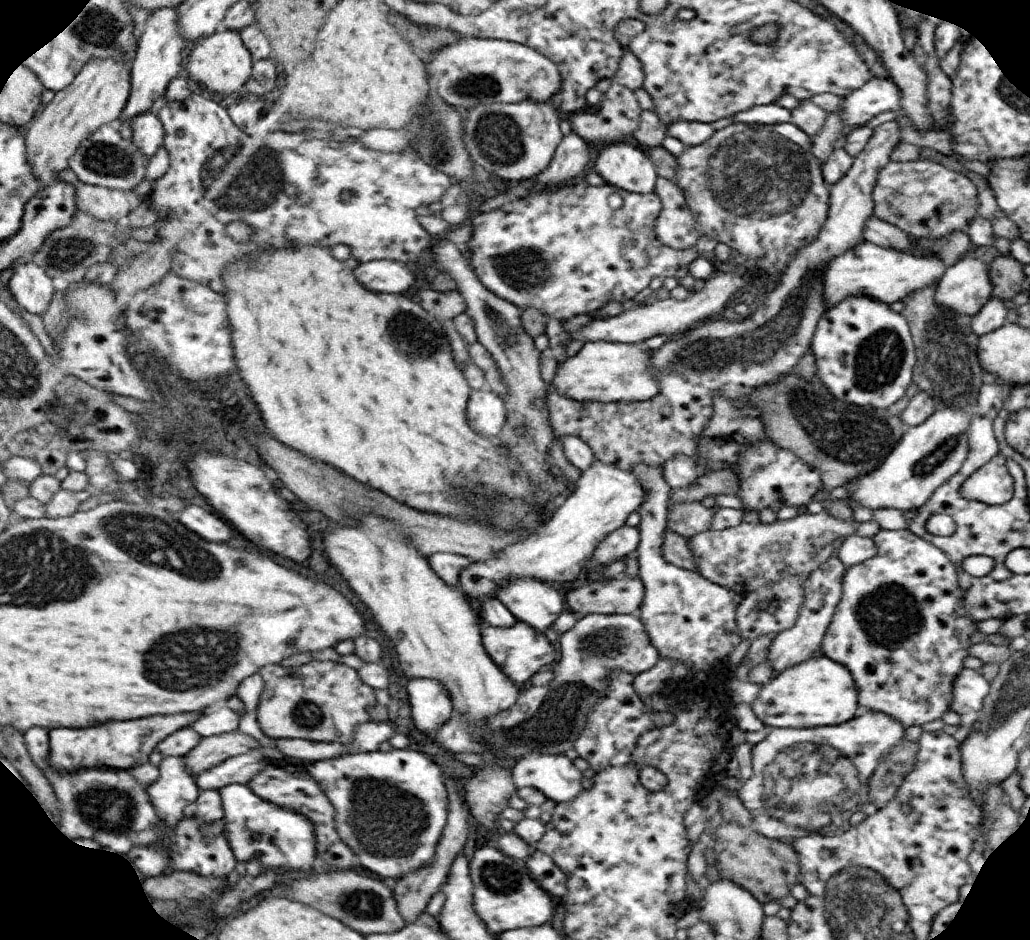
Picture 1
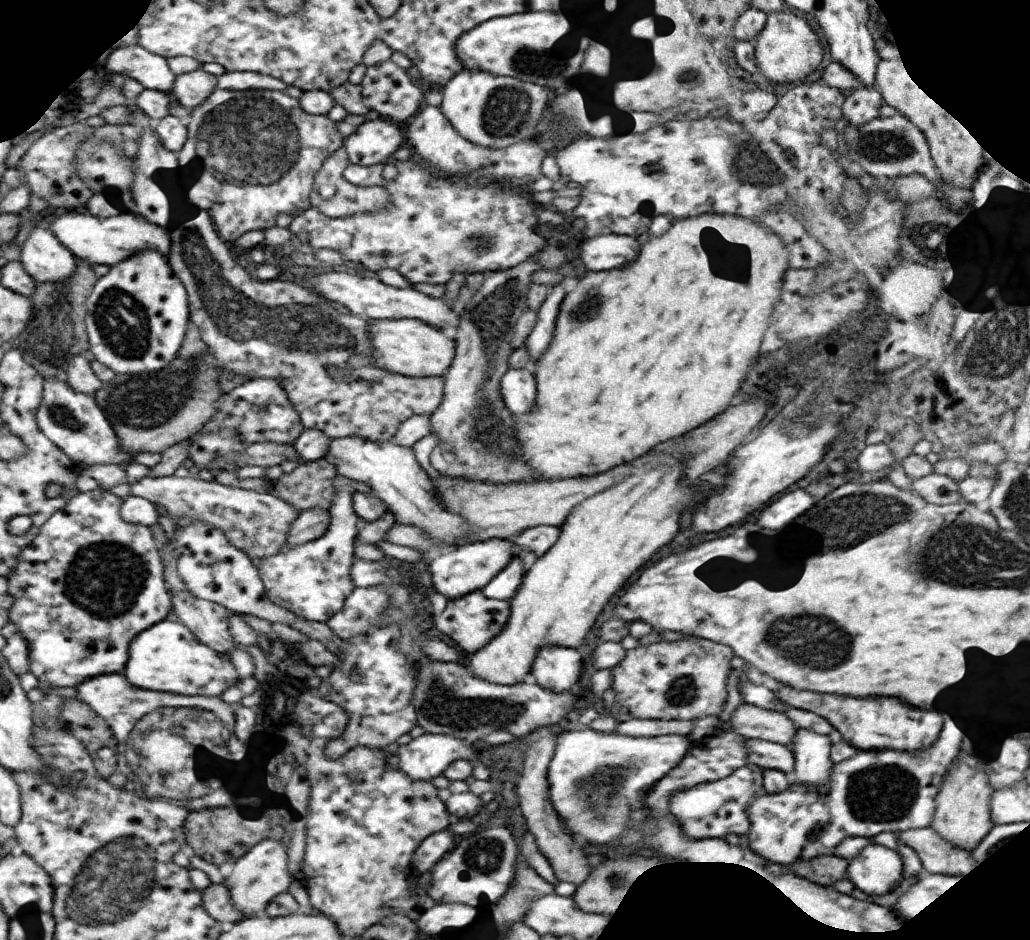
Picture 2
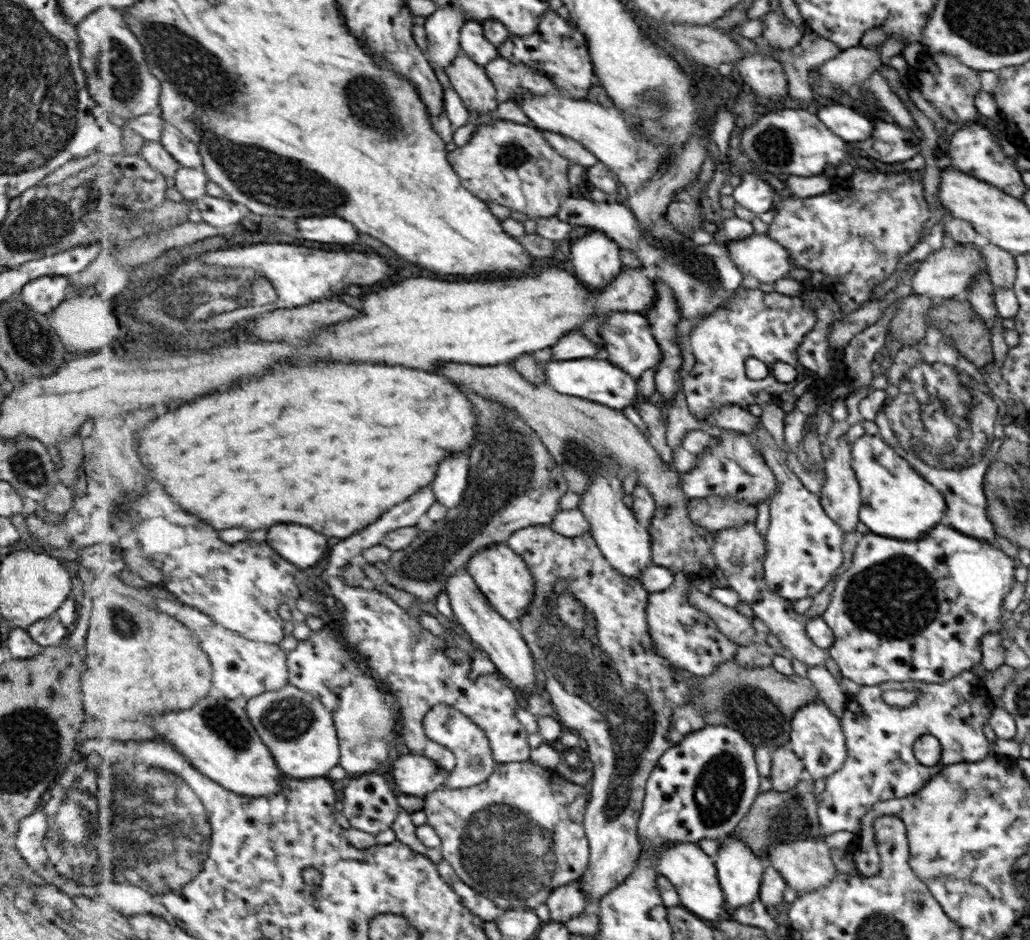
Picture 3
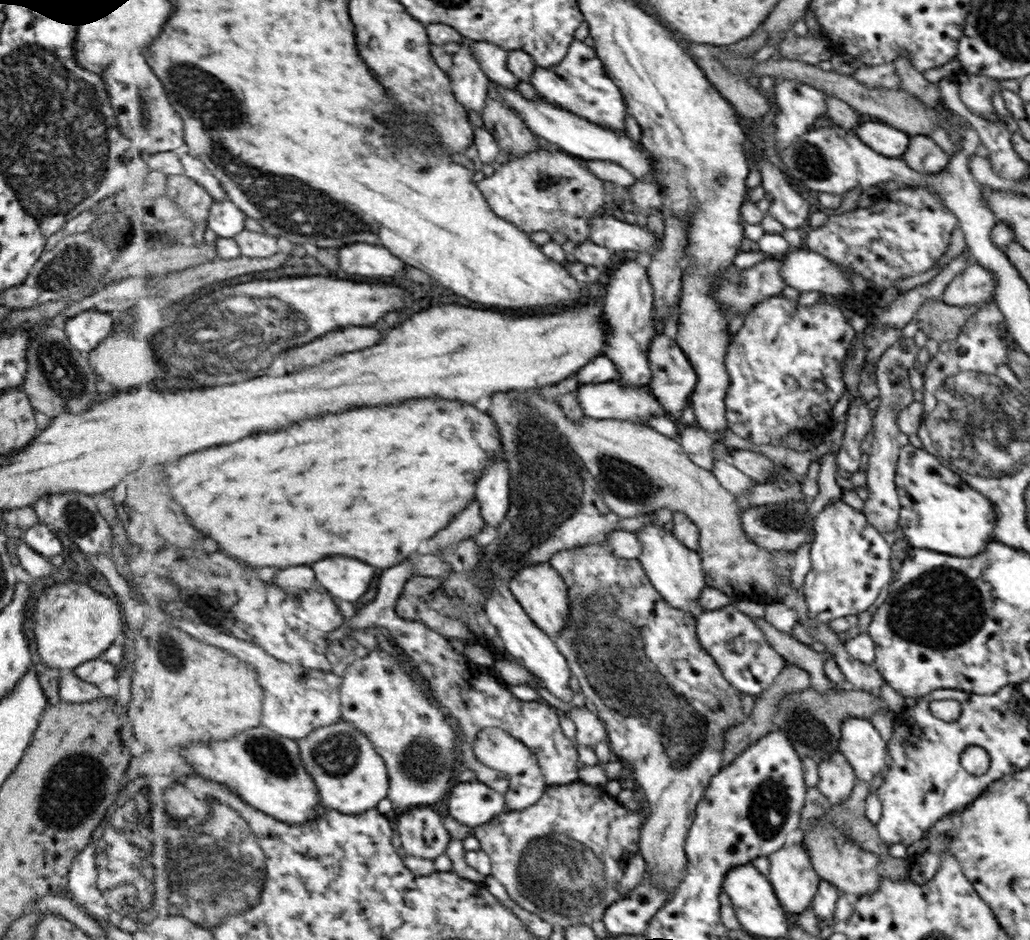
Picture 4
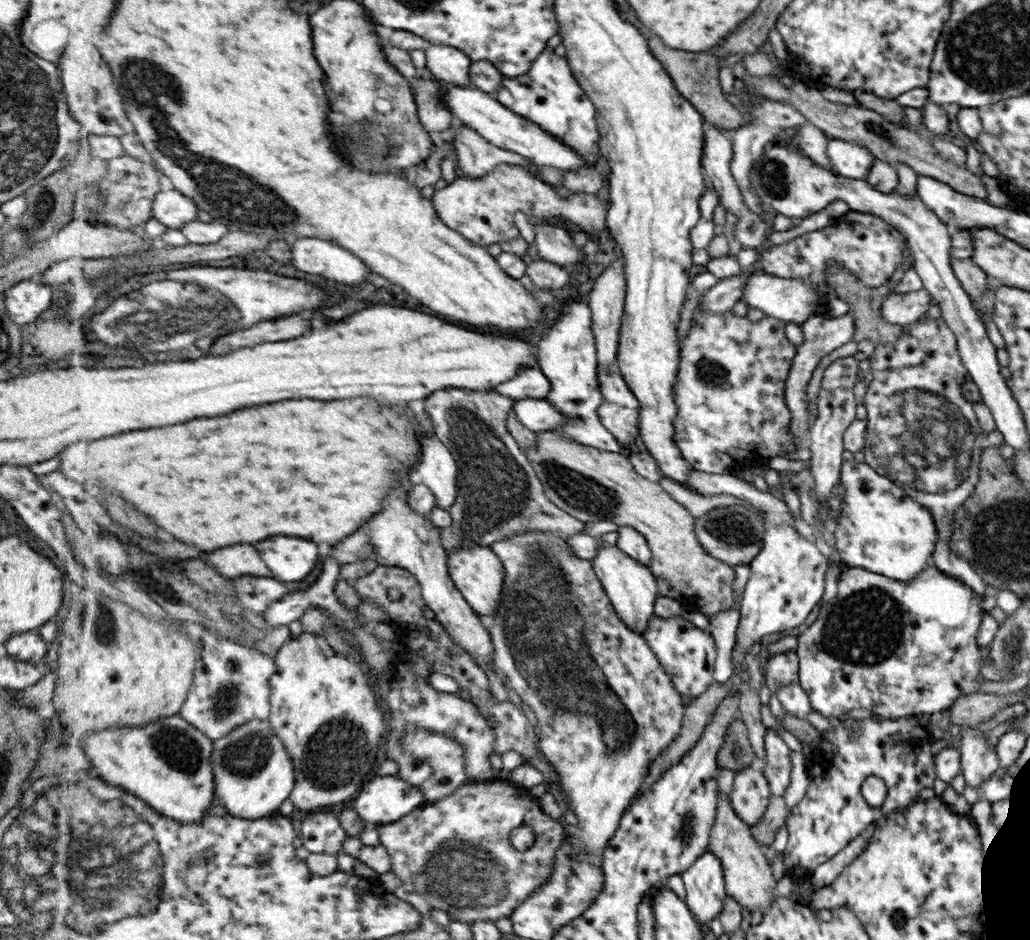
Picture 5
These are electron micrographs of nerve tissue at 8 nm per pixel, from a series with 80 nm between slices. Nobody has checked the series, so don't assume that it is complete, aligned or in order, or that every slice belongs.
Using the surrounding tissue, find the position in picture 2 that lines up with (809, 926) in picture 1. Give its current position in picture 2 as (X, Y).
(174, 892)

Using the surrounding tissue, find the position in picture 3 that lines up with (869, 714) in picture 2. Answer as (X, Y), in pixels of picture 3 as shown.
(381, 18)

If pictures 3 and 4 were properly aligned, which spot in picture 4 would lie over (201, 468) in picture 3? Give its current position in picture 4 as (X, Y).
(244, 503)

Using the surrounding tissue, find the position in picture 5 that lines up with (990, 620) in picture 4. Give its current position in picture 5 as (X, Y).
(913, 643)

